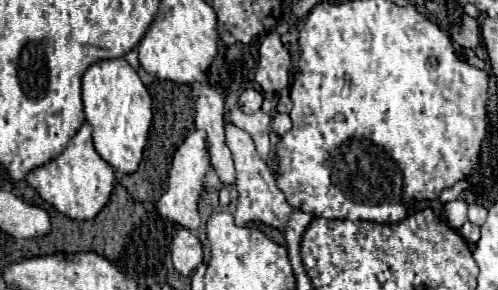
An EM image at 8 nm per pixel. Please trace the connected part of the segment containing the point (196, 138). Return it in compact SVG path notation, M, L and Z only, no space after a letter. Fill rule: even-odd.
M193 131L185 137L185 141L181 143L181 147L177 149L177 153L173 155L173 163L171 163L171 171L169 171L169 187L167 193L159 199L157 203L157 211L161 217L179 223L181 227L187 227L191 231L197 231L201 225L201 217L197 211L201 193L205 191L203 179L205 173L209 169L209 149L207 149L207 135L205 131Z

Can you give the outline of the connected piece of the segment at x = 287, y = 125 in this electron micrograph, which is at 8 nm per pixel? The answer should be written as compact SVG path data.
M275 113L271 121L271 131L275 131L279 137L283 137L291 129L291 119L289 113Z

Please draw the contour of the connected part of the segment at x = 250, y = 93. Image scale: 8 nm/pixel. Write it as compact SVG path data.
M245 89L241 95L239 95L239 107L241 111L259 111L261 109L261 103L263 103L263 97L259 91L255 89Z

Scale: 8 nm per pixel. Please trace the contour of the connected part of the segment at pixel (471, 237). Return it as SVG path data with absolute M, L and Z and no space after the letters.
M466 221L462 225L461 231L467 241L476 243L480 239L480 227L473 225L470 221Z

